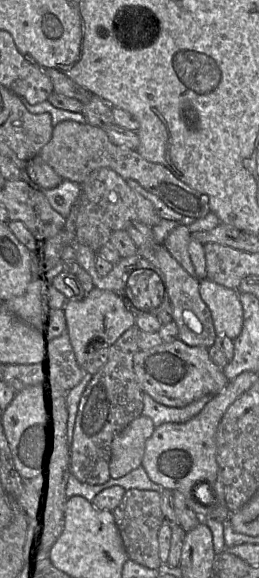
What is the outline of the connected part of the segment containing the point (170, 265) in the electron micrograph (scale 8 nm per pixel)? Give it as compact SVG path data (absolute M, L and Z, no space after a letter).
M164 245L157 246L154 257L158 260L158 267L166 279L166 287L169 293L170 304L173 307L173 321L179 329L179 338L188 346L203 346L210 348L217 337L210 309L200 296L200 280L192 277L172 257Z

